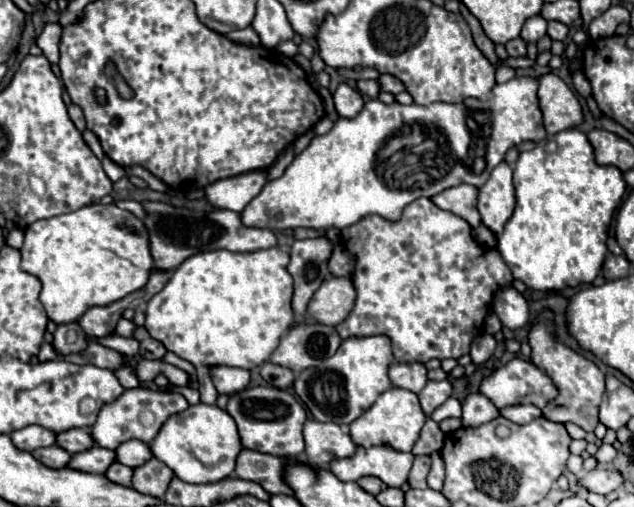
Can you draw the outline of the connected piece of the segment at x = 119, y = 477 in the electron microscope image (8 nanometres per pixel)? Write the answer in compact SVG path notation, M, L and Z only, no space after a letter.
M113 463L113 465L107 469L105 475L107 475L113 483L119 483L119 485L123 485L123 487L131 487L131 473L133 473L131 467Z

